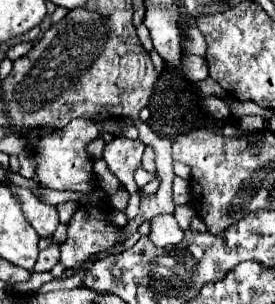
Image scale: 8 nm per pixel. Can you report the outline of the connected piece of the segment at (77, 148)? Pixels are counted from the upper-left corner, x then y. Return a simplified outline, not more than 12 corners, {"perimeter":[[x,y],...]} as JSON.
{"perimeter":[[72,119],[32,151],[48,189],[90,197],[94,121]]}

